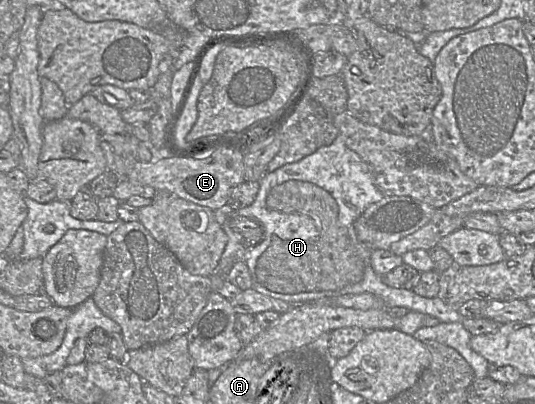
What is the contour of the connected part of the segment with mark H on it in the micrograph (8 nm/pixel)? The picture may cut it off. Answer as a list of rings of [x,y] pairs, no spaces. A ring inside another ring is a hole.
[[[340,132],[331,144],[321,146],[301,160],[285,164],[273,172],[266,171],[259,183],[260,188],[254,202],[249,206],[233,210],[230,215],[237,214],[257,219],[263,227],[264,238],[256,246],[245,250],[242,245],[242,235],[230,227],[227,219],[227,222],[222,224],[222,228],[228,236],[228,242],[216,268],[217,274],[227,279],[227,274],[233,264],[238,259],[244,260],[249,268],[254,290],[292,305],[346,294],[365,292],[374,294],[381,299],[387,309],[400,306],[409,310],[403,317],[395,318],[394,329],[413,335],[419,341],[435,340],[452,347],[469,363],[475,379],[488,377],[489,362],[471,348],[472,335],[462,325],[463,318],[455,306],[437,296],[427,298],[416,294],[411,289],[390,287],[372,269],[370,263],[372,250],[358,240],[354,222],[367,206],[380,201],[385,195],[374,184],[360,156],[347,147],[344,136]],[[425,315],[436,317],[440,323],[433,327],[422,326]]]

